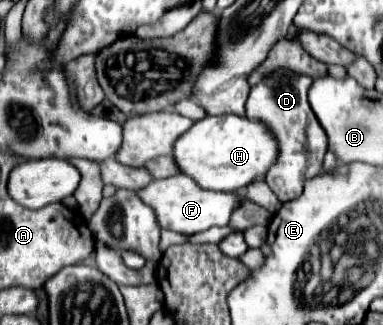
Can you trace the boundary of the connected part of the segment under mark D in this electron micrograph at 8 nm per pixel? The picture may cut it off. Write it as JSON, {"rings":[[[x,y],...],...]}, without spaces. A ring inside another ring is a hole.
{"rings":[[[277,69],[275,73],[263,77],[263,81],[251,89],[247,99],[247,117],[251,121],[265,123],[277,141],[279,155],[275,165],[269,167],[265,181],[283,203],[301,195],[309,171],[317,175],[323,169],[323,157],[327,151],[327,133],[323,131],[323,127],[319,125],[317,117],[309,107],[307,101],[309,87],[311,77]]]}

